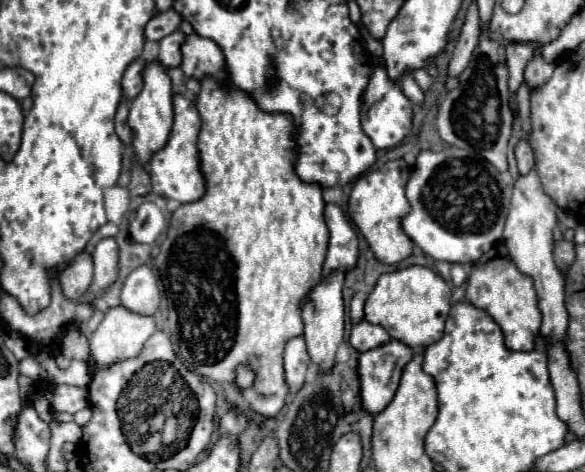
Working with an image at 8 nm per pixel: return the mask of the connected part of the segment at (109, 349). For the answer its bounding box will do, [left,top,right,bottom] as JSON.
[89,306,157,366]

